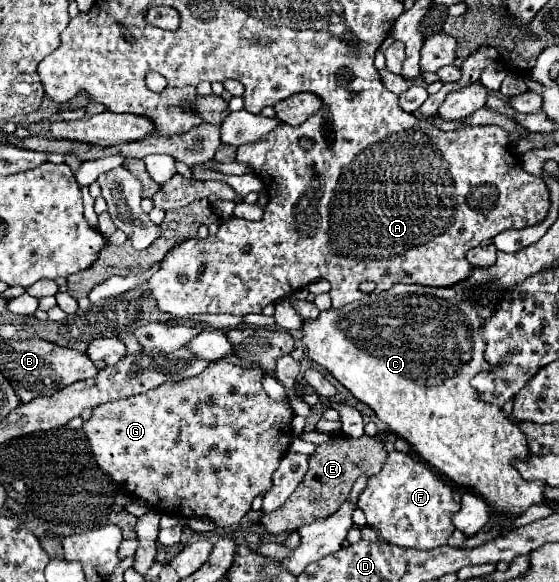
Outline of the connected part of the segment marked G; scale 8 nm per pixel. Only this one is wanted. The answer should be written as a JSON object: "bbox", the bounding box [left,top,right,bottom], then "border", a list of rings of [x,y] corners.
{"bbox":[83,360,295,528],"border":[[[217,360],[217,362],[211,362],[195,378],[185,378],[181,382],[167,382],[145,394],[137,394],[137,396],[131,396],[125,400],[115,400],[115,402],[93,408],[93,416],[83,422],[83,432],[87,434],[87,440],[91,444],[91,452],[95,456],[97,466],[113,482],[117,482],[127,494],[143,500],[151,510],[155,510],[159,514],[177,514],[181,518],[211,518],[213,522],[217,522],[219,528],[229,528],[229,526],[237,524],[251,510],[253,498],[265,496],[265,492],[271,488],[271,474],[277,470],[281,456],[285,456],[285,452],[289,450],[289,444],[291,444],[293,416],[295,416],[293,410],[285,402],[277,402],[271,396],[267,396],[267,392],[263,388],[263,372],[257,366],[243,368],[243,366],[231,364],[227,360]]]}

